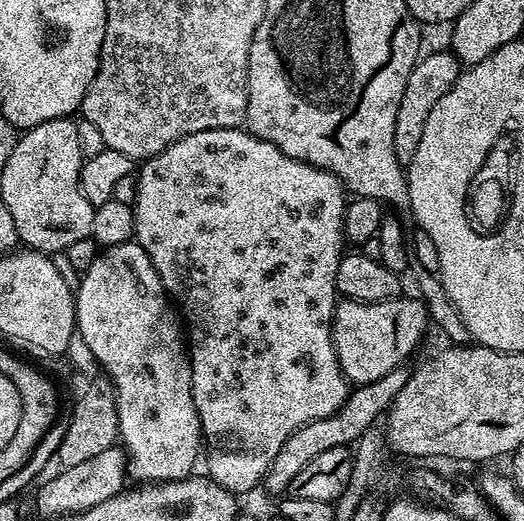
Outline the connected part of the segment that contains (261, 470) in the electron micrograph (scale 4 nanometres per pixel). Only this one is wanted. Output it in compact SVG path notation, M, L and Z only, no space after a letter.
M238 127L200 131L198 134L184 136L159 154L150 156L140 168L140 172L135 176L137 191L131 204L135 240L151 258L165 290L183 299L180 311L185 321L187 348L190 353L189 365L193 371L193 401L199 414L202 433L206 437L226 436L241 447L238 452L211 453L207 475L228 492L249 492L256 484L258 487L262 483L265 471L271 466L275 454L279 454L283 442L287 442L287 438L295 429L307 422L327 418L327 414L335 414L351 391L351 385L342 374L337 361L331 327L333 310L339 303L335 274L339 270L339 262L343 255L341 215L345 212L347 189L335 174L304 164L302 160L284 156L275 145Z

